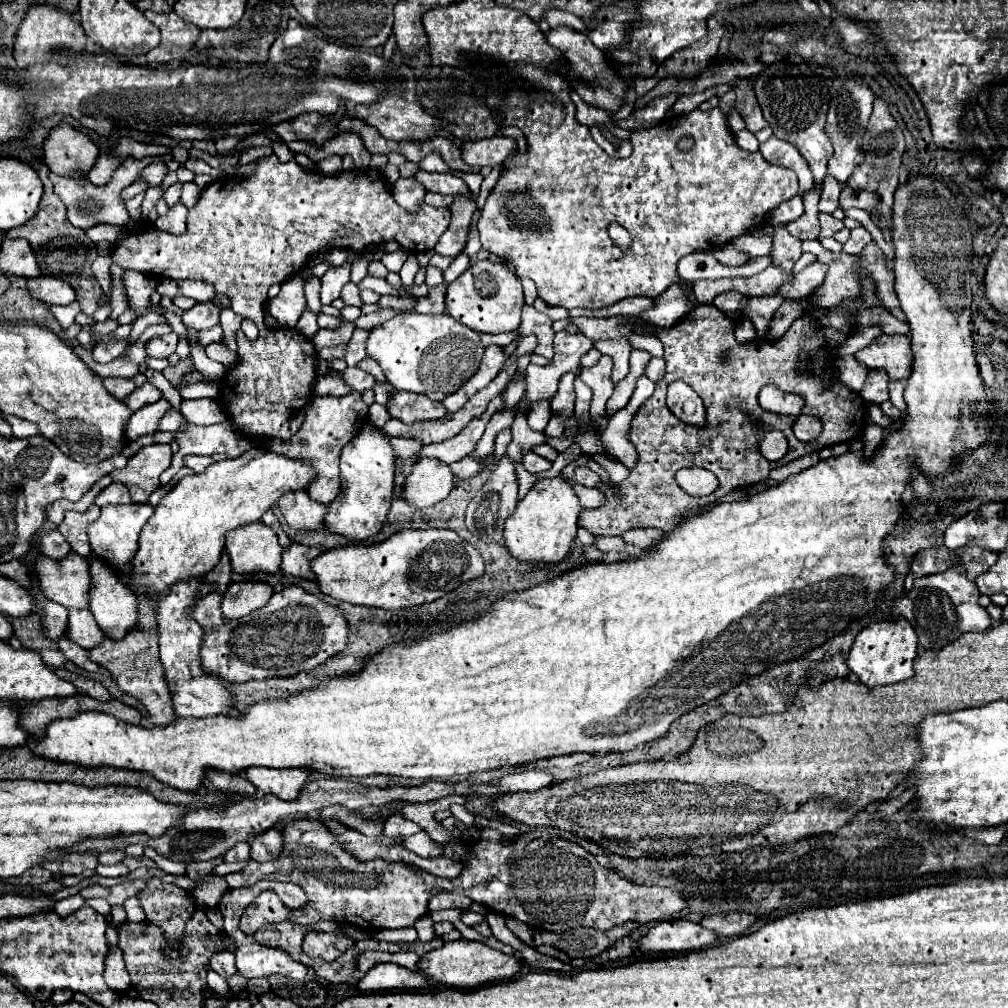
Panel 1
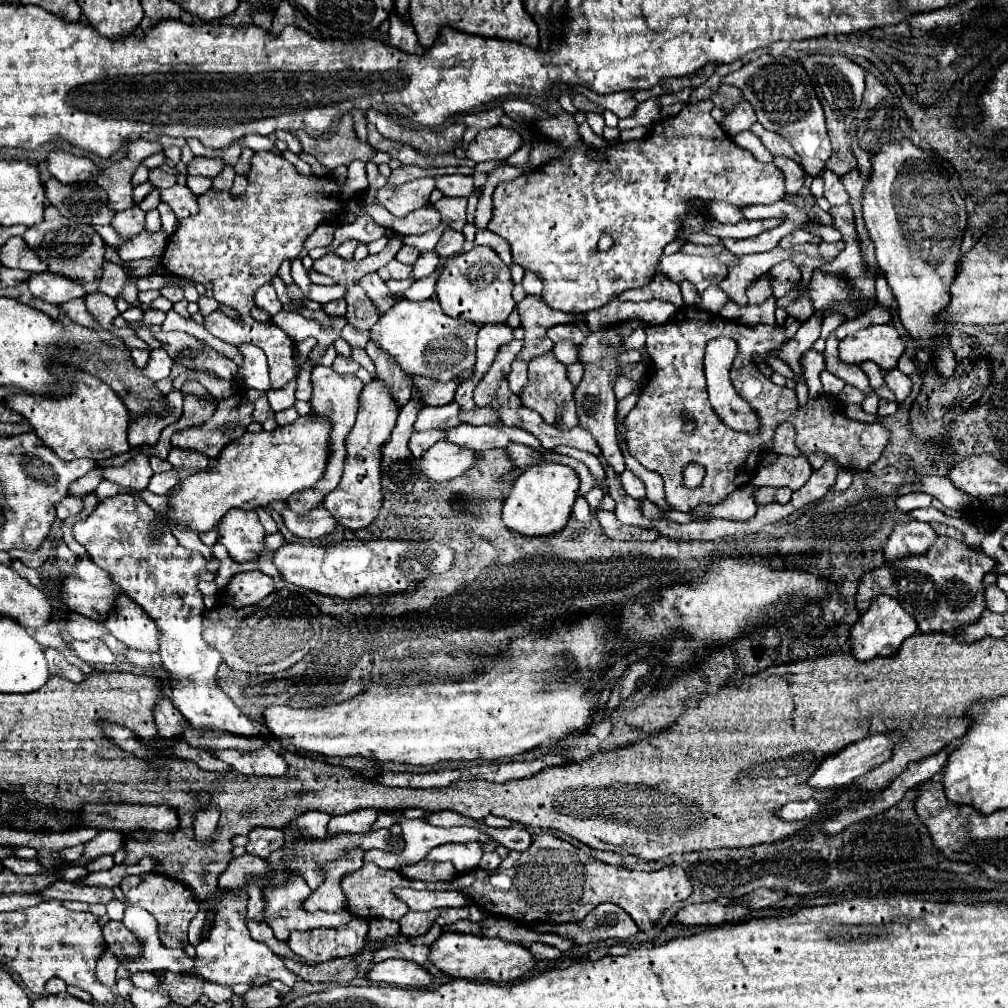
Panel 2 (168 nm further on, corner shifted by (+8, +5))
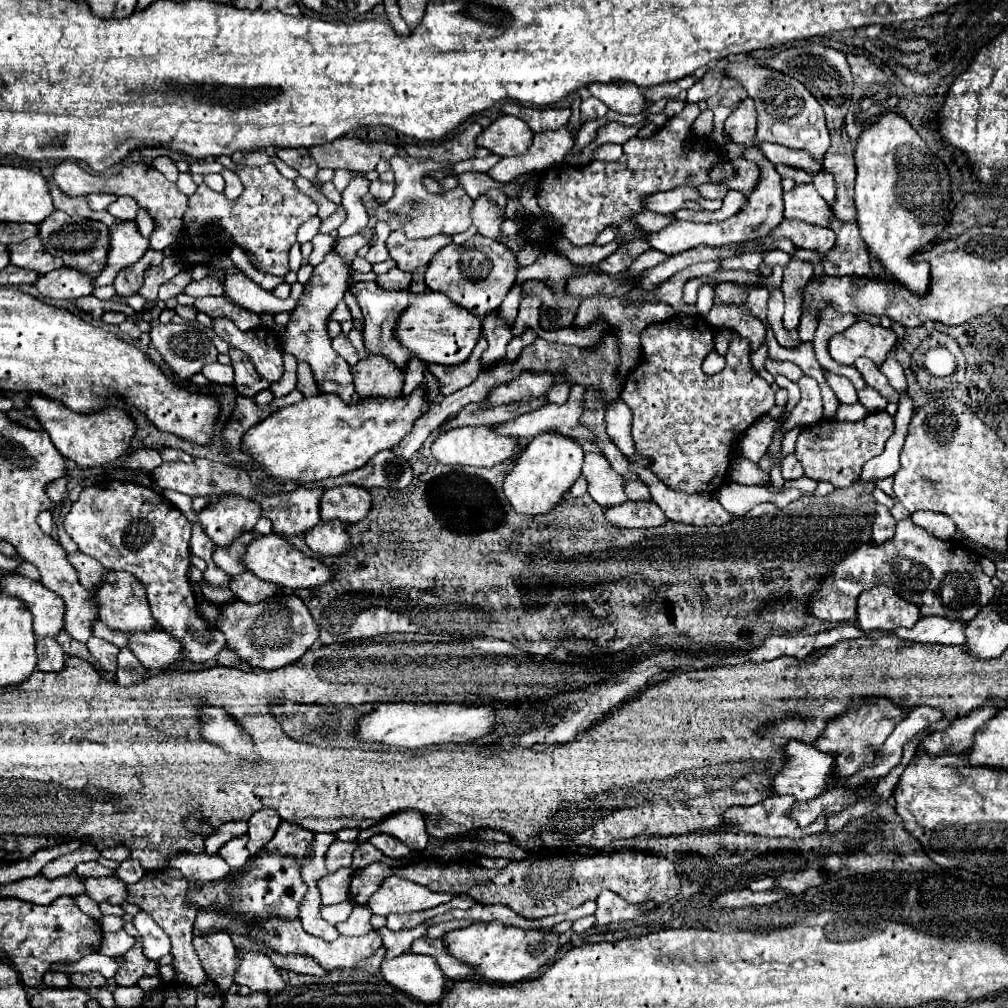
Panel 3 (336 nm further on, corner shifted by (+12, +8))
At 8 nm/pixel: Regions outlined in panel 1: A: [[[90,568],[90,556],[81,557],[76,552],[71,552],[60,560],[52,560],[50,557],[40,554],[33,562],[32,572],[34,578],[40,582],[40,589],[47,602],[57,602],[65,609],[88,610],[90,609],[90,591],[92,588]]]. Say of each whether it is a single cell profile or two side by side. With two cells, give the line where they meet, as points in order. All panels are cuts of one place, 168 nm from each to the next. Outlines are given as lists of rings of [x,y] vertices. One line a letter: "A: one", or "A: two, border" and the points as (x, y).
A: one

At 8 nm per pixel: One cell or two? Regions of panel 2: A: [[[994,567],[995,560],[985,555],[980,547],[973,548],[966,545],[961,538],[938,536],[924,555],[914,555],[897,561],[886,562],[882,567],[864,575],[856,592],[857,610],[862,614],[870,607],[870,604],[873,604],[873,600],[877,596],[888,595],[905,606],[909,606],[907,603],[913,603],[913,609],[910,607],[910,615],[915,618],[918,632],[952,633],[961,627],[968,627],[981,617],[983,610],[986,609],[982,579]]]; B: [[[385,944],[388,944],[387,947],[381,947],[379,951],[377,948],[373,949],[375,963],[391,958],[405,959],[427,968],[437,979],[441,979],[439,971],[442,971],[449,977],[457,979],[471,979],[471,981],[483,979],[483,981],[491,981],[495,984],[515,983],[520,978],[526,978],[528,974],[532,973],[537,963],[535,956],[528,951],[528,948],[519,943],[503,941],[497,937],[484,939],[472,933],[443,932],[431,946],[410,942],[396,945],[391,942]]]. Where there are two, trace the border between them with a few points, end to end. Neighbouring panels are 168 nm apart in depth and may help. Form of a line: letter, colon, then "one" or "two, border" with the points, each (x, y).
A: one
B: two, border (430, 946), (427, 958), (438, 971)

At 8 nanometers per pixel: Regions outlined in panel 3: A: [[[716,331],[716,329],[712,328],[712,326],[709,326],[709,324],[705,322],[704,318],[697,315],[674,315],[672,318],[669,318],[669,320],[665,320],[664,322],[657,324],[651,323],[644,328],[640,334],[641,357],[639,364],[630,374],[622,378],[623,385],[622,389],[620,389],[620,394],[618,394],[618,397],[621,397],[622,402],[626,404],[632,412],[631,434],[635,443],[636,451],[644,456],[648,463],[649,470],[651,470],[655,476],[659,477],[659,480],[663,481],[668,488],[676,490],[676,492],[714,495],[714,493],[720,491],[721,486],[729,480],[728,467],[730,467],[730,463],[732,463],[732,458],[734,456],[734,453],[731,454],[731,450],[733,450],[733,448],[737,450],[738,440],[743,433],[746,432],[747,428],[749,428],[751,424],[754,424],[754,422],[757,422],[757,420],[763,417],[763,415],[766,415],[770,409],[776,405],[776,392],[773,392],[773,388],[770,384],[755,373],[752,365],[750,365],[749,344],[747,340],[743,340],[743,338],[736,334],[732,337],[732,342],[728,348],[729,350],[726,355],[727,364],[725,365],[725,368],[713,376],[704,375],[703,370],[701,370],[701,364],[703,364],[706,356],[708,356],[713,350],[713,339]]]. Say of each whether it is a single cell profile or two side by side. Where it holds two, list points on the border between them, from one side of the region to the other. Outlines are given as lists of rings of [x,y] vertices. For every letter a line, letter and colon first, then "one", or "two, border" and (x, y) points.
A: one

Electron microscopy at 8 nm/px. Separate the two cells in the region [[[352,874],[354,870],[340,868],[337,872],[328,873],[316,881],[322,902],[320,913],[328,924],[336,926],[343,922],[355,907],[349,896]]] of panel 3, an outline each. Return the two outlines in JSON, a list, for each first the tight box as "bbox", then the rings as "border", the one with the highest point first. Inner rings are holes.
[{"bbox":[317,868,354,905],"border":[[[340,868],[337,872],[328,873],[321,879],[317,879],[317,889],[321,897],[322,905],[339,904],[350,899],[349,888],[354,870]]]},{"bbox":[320,899,355,926],"border":[[[348,899],[345,902],[339,902],[339,904],[322,905],[320,913],[323,920],[336,926],[336,924],[343,922],[351,915],[353,907],[355,907],[355,903]]]}]

